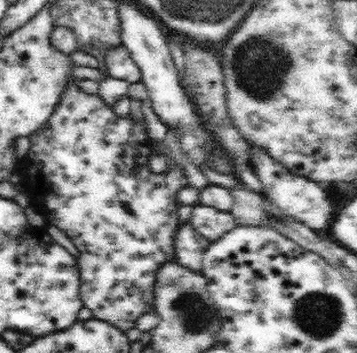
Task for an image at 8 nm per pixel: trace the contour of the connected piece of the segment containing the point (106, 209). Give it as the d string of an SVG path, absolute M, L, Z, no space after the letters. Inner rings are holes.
M75 84L66 89L48 124L30 137L30 141L32 149L19 159L16 168L20 177L16 180L16 187L28 193L31 204L41 209L51 224L56 222L55 225L66 232L80 249L82 256L78 260L84 283L81 299L85 307L93 311L93 318L110 321L110 324L127 331L135 326L141 314L154 310L154 270L163 261L175 259L172 238L179 224L175 211L180 205L176 194L187 185L185 176L175 164L168 174L152 174L146 169L144 159L152 143L144 128L131 116L120 118L97 94L84 94Z

